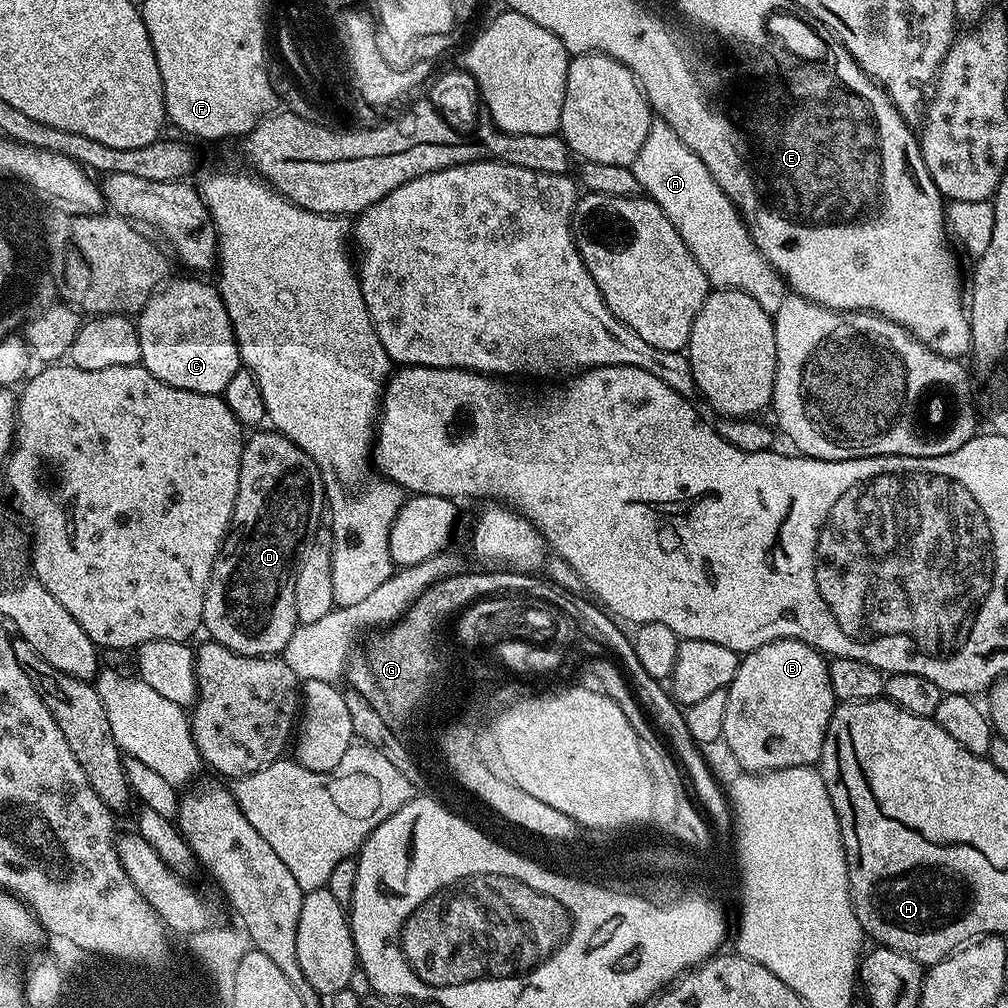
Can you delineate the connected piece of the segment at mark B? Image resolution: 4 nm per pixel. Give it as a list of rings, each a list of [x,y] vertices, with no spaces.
[[[775,640],[766,646],[762,646],[753,652],[746,652],[740,656],[740,665],[734,674],[732,681],[728,683],[726,689],[726,722],[724,723],[723,743],[728,743],[728,748],[732,751],[732,756],[741,764],[743,771],[748,774],[767,774],[774,770],[783,768],[793,768],[794,766],[812,766],[819,761],[822,754],[822,746],[826,738],[826,730],[830,726],[832,712],[836,708],[838,699],[834,690],[831,688],[830,674],[828,673],[829,661],[823,652],[819,652],[814,646],[810,646],[801,640]]]

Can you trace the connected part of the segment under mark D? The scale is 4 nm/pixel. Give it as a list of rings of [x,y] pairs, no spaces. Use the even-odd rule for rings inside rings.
[[[264,430],[253,431],[244,446],[238,474],[238,498],[234,502],[228,532],[224,535],[224,545],[208,579],[202,628],[205,633],[209,632],[207,635],[211,639],[237,654],[280,656],[298,627],[294,606],[298,566],[302,566],[302,554],[306,554],[316,529],[321,527],[320,515],[326,512],[326,489],[320,467],[306,450],[280,432],[260,431]]]

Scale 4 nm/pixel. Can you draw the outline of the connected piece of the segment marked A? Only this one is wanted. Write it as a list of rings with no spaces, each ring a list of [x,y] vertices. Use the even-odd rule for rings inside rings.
[[[659,118],[653,119],[650,130],[646,134],[646,142],[642,142],[642,150],[638,150],[638,158],[634,158],[630,167],[634,178],[638,178],[643,193],[660,207],[662,214],[666,214],[666,218],[670,218],[682,242],[686,242],[690,254],[694,254],[694,262],[702,266],[702,274],[706,274],[709,285],[713,289],[742,290],[750,294],[754,302],[762,306],[762,310],[775,314],[778,306],[782,306],[786,295],[784,277],[760,253],[754,238],[748,232],[748,227],[740,217],[740,211],[736,209],[736,203],[725,194],[722,186],[718,186],[718,182],[714,180],[714,174],[710,174],[710,170],[706,168],[706,162],[702,162],[702,158],[698,158],[698,154],[694,154],[690,146],[686,146],[686,142],[674,132],[671,125]]]

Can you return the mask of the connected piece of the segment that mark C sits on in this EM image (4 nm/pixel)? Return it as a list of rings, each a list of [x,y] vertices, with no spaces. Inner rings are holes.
[[[203,279],[176,280],[165,283],[163,287],[151,296],[138,313],[136,329],[142,342],[140,363],[154,378],[166,382],[166,386],[178,386],[178,390],[194,390],[198,394],[221,395],[230,378],[241,371],[240,343],[230,322],[230,314],[226,314],[226,306],[220,297],[219,287],[215,283],[203,284]]]

